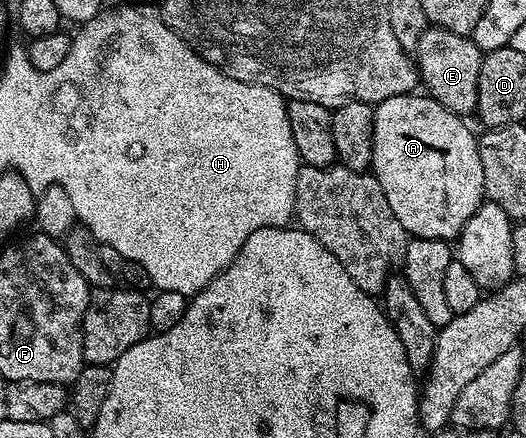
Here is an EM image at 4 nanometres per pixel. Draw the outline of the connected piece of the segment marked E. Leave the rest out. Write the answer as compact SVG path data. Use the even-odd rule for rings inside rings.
M430 26L419 38L415 63L424 91L438 100L443 107L462 118L477 112L477 87L483 53L469 36L460 36L446 28Z

